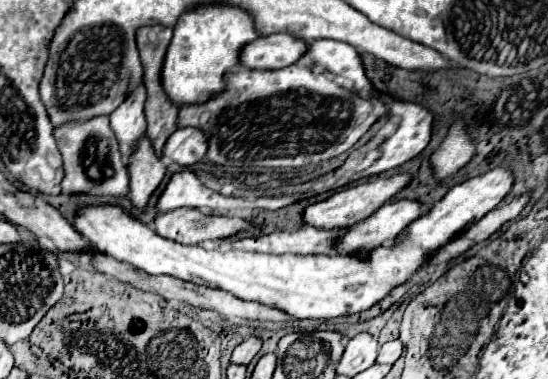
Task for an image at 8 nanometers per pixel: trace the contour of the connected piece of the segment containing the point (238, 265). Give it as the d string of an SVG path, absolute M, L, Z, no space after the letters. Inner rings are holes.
M498 167L454 185L426 215L418 217L390 247L378 247L366 261L352 255L264 255L232 249L206 251L200 245L180 245L156 235L120 207L86 207L78 213L76 229L102 253L130 263L148 275L170 275L180 281L216 287L244 301L258 301L298 319L334 319L370 309L394 287L402 285L426 257L462 233L470 223L494 209L512 189L510 169Z

